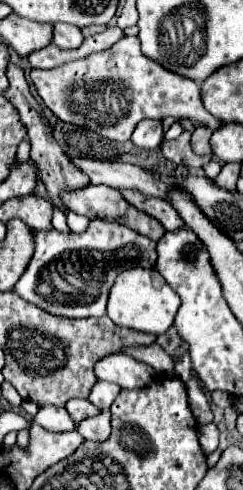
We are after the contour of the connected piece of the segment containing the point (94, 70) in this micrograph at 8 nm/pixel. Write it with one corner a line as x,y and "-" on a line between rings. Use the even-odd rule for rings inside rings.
124,36
116,46
104,52
94,52
88,58
66,62
52,70
32,70
30,78
40,98
58,120
82,128
88,126
88,130
116,142
128,142
136,124
146,118
188,118
212,130
222,124
200,104
200,86
146,58
140,52
138,36
-
108,82
118,82
118,86
108,88
-
120,86
126,86
124,106
120,106

